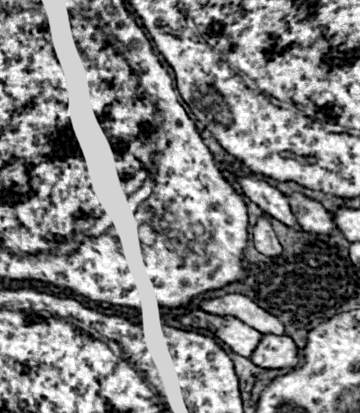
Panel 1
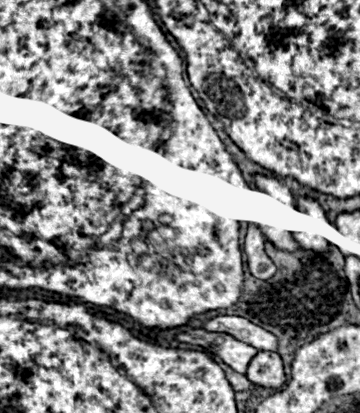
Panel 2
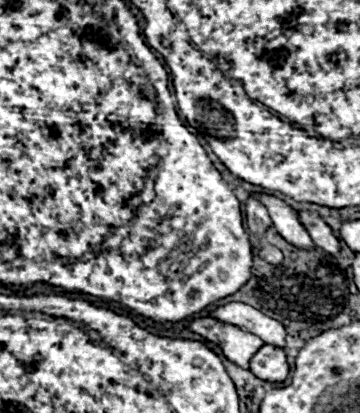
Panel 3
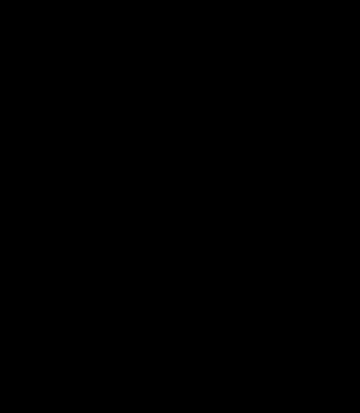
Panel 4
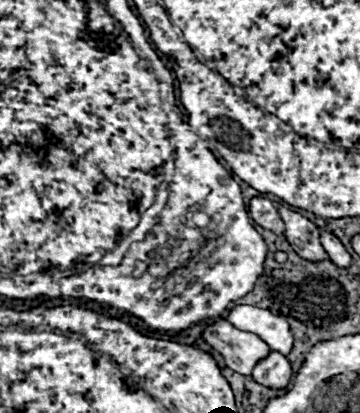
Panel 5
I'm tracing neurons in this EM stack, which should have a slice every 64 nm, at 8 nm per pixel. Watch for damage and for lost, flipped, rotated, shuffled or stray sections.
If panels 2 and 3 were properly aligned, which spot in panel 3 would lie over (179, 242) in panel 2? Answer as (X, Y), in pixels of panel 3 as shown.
(182, 229)

